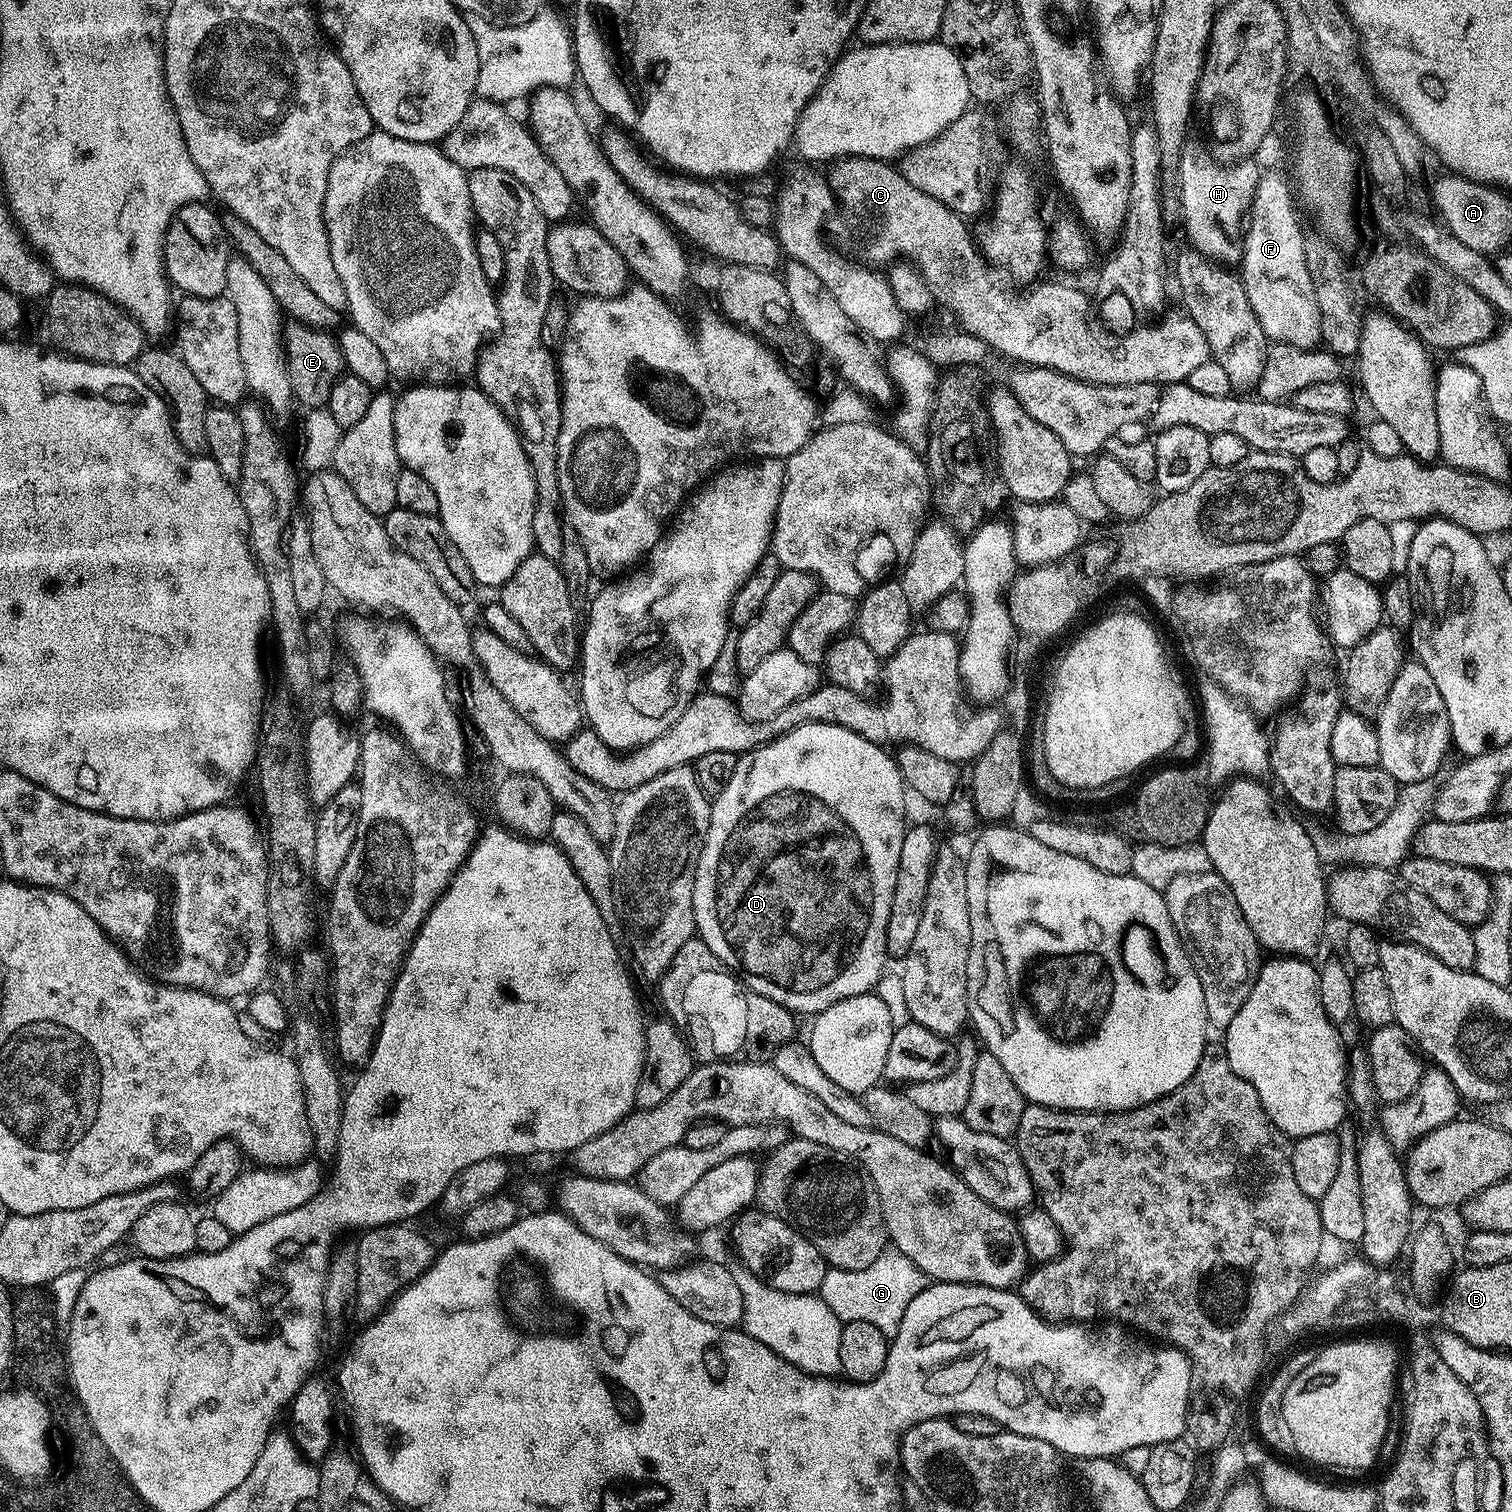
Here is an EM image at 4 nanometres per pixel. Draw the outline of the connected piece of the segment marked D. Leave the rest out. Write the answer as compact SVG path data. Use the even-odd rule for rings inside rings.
M833 724L798 726L784 736L779 736L777 740L771 740L768 744L761 744L759 748L743 753L739 757L736 769L726 782L725 788L717 793L711 801L710 826L700 851L700 857L696 863L696 877L694 878L694 918L696 919L696 930L699 939L703 940L711 952L724 963L729 972L735 974L744 983L749 992L762 994L766 998L778 1002L793 1014L801 1014L800 1012L817 1014L827 1010L830 1006L834 1006L839 1000L850 998L852 995L871 993L881 976L885 975L884 960L886 961L888 956L886 926L890 922L890 898L894 898L894 882L898 882L898 858L902 854L902 838L906 831L906 823L904 824L904 792L906 793L906 785L904 779L900 777L900 767L896 765L895 759L891 755L887 756L884 752L887 751L881 745L870 742L866 738L854 734L854 730L846 730L842 726L834 726Z

